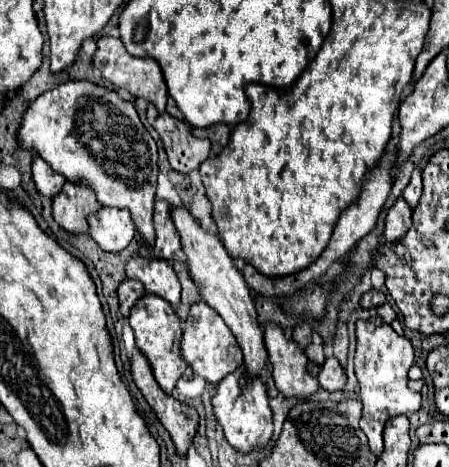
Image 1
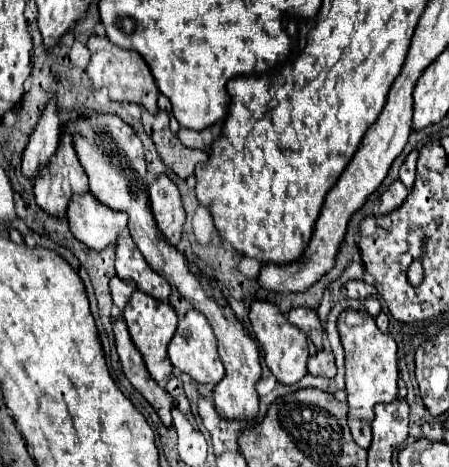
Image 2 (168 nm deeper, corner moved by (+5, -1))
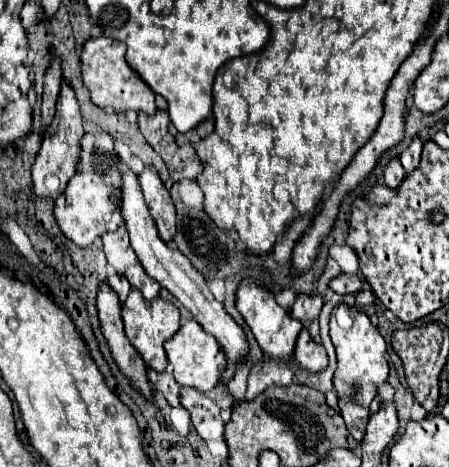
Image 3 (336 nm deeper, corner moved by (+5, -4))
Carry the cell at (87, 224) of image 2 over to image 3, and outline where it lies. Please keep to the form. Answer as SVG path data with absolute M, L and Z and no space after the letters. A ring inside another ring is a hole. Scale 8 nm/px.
M85 132L79 142L81 154L77 162L77 174L69 180L65 192L55 200L53 216L61 232L73 240L77 246L91 246L101 234L113 232L123 224L119 208L119 156L113 148L113 136L107 132L93 134Z

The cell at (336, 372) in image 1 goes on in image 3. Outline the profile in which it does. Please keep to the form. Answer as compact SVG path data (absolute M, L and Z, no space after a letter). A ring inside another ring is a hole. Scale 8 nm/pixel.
M303 328L299 332L299 338L297 338L297 344L295 344L295 356L293 356L303 368L307 370L313 370L313 372L319 372L327 366L327 352L323 350L321 344L313 342L307 328Z

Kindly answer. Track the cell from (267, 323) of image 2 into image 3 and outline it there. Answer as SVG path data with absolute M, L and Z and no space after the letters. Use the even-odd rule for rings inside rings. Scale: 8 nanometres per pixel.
M245 278L245 280L239 282L235 308L239 310L239 314L243 316L243 320L247 322L247 326L251 328L255 340L259 342L261 350L263 350L267 356L271 356L271 358L285 358L285 360L293 356L295 340L297 340L303 324L301 324L299 320L291 318L289 312L277 304L273 292L269 292L267 288L263 288L261 284L257 284L257 280Z

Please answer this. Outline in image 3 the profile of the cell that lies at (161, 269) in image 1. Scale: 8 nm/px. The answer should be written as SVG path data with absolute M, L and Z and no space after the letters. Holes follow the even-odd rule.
M119 226L115 232L107 232L101 236L103 252L107 262L115 268L117 274L125 276L133 288L137 288L145 300L153 300L159 296L159 284L147 276L137 254L129 244L129 236L125 226Z

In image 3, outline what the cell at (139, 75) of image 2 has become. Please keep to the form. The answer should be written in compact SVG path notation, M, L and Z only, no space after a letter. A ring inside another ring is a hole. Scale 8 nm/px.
M107 36L89 38L83 46L81 54L81 70L83 70L83 82L91 94L91 102L99 108L111 106L115 112L145 112L153 116L157 112L155 106L155 94L153 90L129 68L125 62L125 46L123 42Z

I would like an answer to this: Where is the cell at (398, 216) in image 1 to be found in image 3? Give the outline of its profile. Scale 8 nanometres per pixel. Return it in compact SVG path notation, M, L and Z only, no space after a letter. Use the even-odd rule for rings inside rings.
M391 158L385 164L383 176L385 176L385 182L387 182L389 188L399 188L399 182L403 182L403 178L405 178L405 170L403 170L399 158Z

